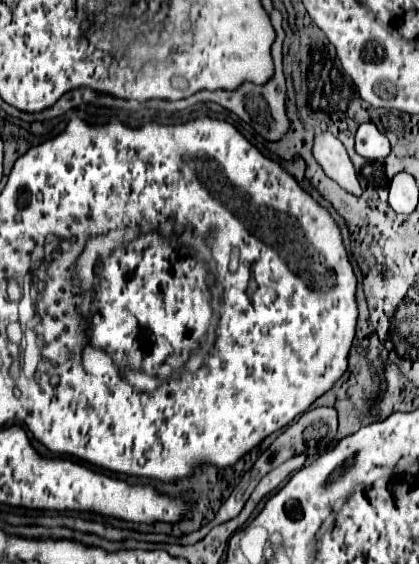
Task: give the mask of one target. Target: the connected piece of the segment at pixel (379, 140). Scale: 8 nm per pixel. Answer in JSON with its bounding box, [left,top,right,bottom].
[355,123,389,161]

